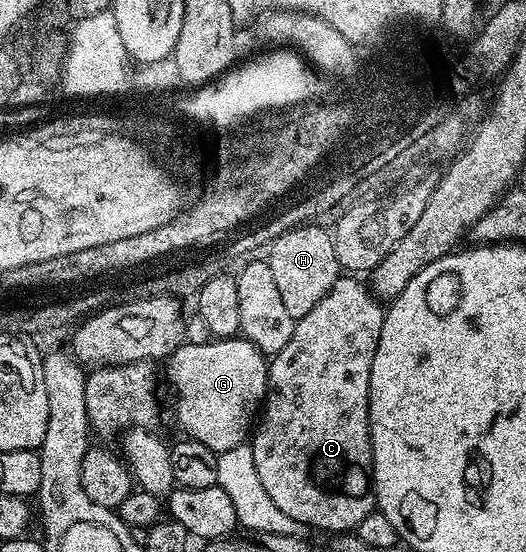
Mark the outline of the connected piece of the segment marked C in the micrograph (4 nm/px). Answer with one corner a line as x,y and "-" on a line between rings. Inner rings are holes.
342,275
337,278
337,281
331,287
331,291
327,291
327,295
323,299
319,299
319,303
315,303
315,307
311,307
311,311
307,311
307,315
296,318
297,326
291,335
291,340
287,343
287,347
283,347
283,351
272,354
271,360
268,362
269,366
269,388
265,391
265,399
263,408
259,413
259,420
255,425
255,432
251,437
251,444
253,446
253,454
255,455
255,471
259,475
260,481
263,483
267,495
271,495
271,500
274,501
275,507
279,507
279,511
283,511
283,515
291,515
291,519
295,519
303,527
309,525
313,529
326,529
329,535
341,535
346,531
356,530
359,523
363,523
363,519
367,519
367,515
375,512
375,502
373,500
373,456
371,455
371,439
369,438
369,384
371,383
371,363
375,359
375,347
379,347
379,335
383,331
383,319
385,318
385,309
382,302
378,301
373,296
372,288
368,284
365,285
364,280
358,279
353,275

